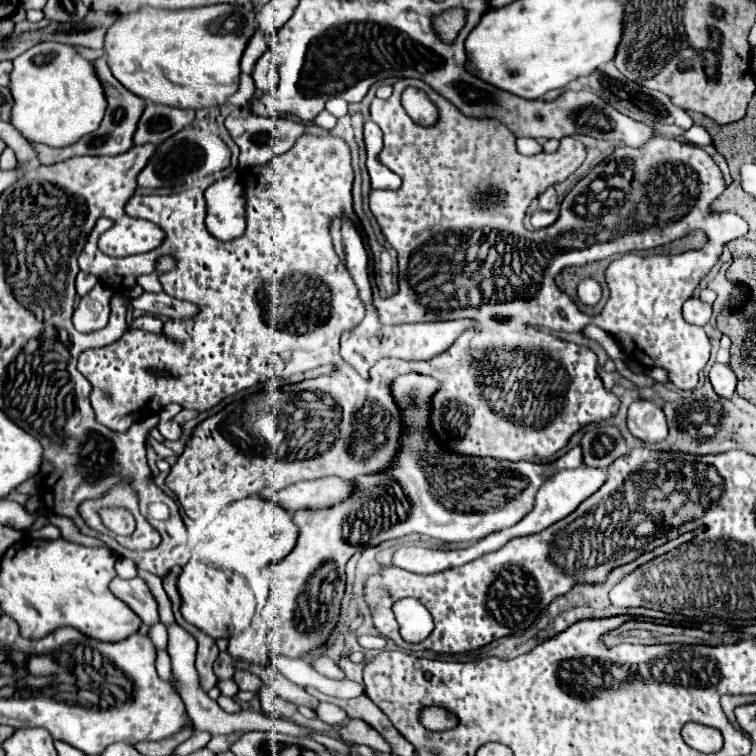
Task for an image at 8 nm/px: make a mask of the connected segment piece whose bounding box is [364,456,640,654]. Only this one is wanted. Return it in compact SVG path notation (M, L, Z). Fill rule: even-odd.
M634 456L634 462L614 462L608 468L608 480L580 504L576 512L538 534L512 538L500 550L484 554L464 566L430 576L390 566L368 576L364 580L364 600L372 612L374 628L404 650L434 650L442 654L478 650L492 640L526 630L542 608L560 594L566 594L576 582L600 582L610 568L622 564L622 534L608 532L612 524L610 496L614 496L626 478L638 470L640 456ZM408 596L420 600L434 618L432 634L418 644L404 642L392 614L394 602Z

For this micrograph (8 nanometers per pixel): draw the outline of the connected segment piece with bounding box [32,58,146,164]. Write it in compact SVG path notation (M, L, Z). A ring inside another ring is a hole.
M96 60L94 62L96 66L96 72L104 84L104 90L106 90L106 98L108 98L108 110L106 110L106 116L100 124L100 128L96 132L90 132L88 136L82 136L76 144L70 144L70 146L64 146L64 148L46 148L44 144L32 144L34 152L36 152L36 158L40 164L54 164L54 162L64 162L68 158L74 158L74 156L110 156L110 154L122 154L126 150L130 150L134 146L132 142L132 136L134 136L134 130L136 130L136 124L144 112L144 106L146 102L138 96L134 96L132 92L128 92L110 72L106 60Z

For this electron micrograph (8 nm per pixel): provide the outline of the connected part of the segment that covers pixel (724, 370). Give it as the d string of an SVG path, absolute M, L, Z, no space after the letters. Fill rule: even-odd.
M714 364L712 368L710 368L710 382L712 382L712 386L714 386L714 390L716 390L716 394L718 396L722 396L722 398L732 398L732 394L734 394L734 388L736 388L736 376L734 376L734 372L730 370L730 366L728 364Z

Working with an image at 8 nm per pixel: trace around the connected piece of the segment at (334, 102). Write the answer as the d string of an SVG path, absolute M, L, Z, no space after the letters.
M332 98L332 100L326 102L326 110L328 110L330 114L334 114L336 118L340 118L340 116L348 114L348 102L342 100L342 98Z

